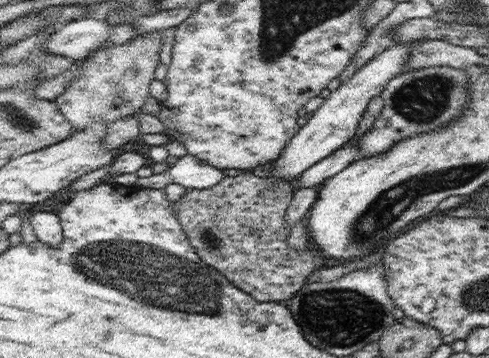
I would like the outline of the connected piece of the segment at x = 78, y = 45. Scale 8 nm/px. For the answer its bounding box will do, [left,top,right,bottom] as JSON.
[46,18,139,59]

